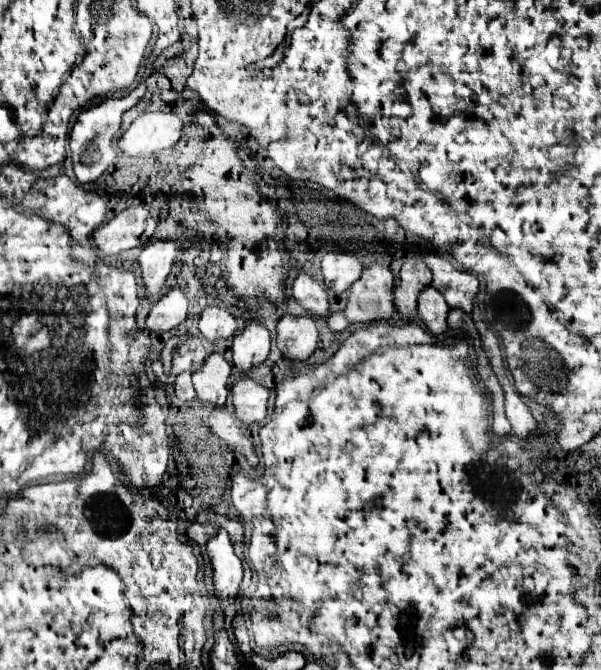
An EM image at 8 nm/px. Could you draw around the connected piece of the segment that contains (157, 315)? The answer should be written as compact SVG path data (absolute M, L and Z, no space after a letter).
M170 288L150 310L146 318L148 330L168 332L188 316L188 298L182 288Z

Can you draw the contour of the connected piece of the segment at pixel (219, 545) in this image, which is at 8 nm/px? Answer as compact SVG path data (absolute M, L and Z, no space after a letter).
M218 530L218 534L206 542L206 550L214 568L214 590L226 612L226 628L232 628L236 616L236 594L242 582L242 562L234 554L226 530Z

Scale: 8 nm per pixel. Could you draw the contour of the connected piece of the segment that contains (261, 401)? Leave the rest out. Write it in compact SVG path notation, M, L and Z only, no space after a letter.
M250 376L240 378L230 388L232 404L242 422L260 422L266 418L268 390Z

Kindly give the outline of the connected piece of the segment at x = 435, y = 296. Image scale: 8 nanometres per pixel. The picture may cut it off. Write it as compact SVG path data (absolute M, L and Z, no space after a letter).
M428 286L420 292L418 296L418 316L424 322L426 330L430 334L442 334L446 330L446 314L448 314L448 304L442 296L442 292L436 292L436 288Z

